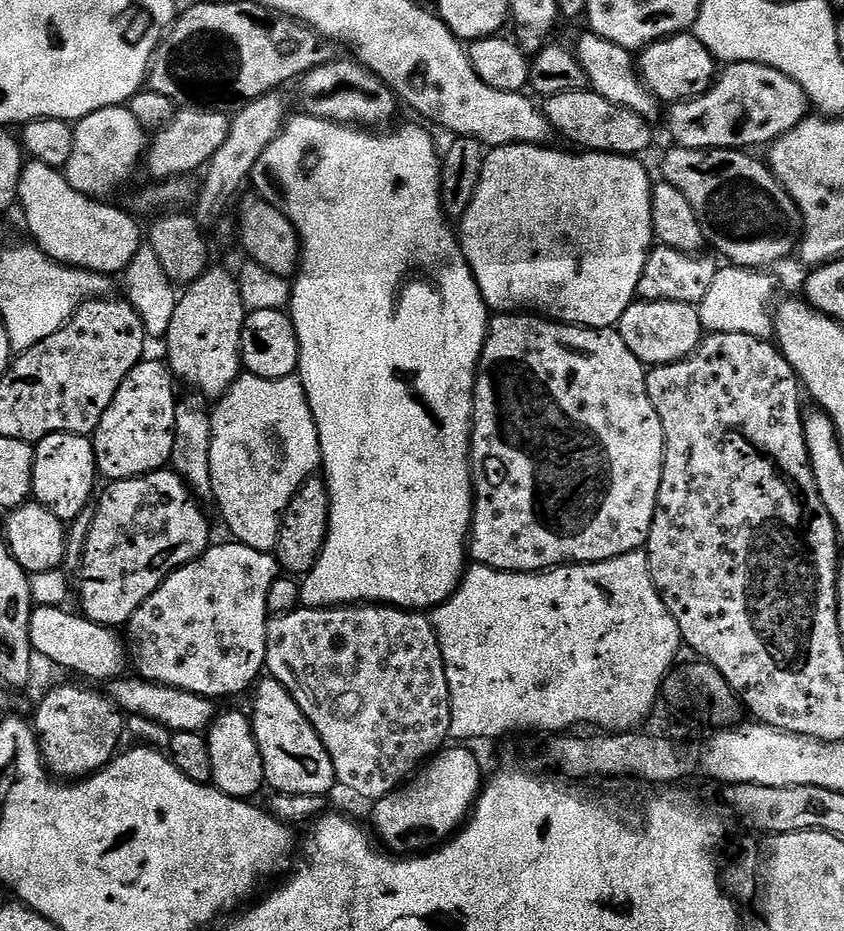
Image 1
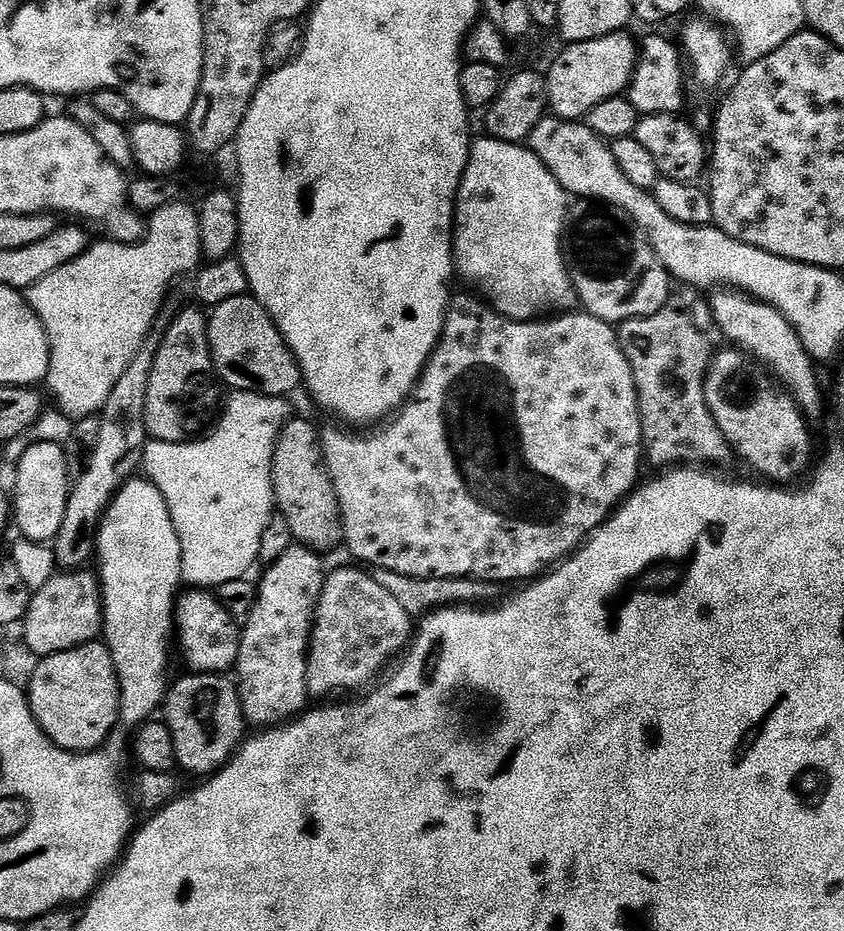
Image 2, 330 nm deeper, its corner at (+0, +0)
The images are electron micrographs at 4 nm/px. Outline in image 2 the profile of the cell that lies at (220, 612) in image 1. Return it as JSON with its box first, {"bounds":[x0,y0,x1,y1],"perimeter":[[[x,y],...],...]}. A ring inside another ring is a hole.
{"bounds":[174,589,239,674],"perimeter":[[[191,589],[188,592],[179,597],[174,611],[174,626],[177,636],[179,634],[178,642],[184,660],[196,674],[225,673],[236,662],[239,627],[228,611],[218,603],[215,595],[201,589]]]}

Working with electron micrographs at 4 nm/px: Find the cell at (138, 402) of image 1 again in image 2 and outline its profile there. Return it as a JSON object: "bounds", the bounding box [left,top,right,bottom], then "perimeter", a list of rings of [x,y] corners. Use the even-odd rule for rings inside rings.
{"bounds":[146,308,222,444],"perimeter":[[[187,308],[177,312],[168,329],[162,333],[154,370],[150,370],[150,386],[146,386],[146,430],[151,439],[167,444],[190,444],[203,437],[217,423],[222,412],[222,384],[212,364],[212,351],[208,345],[208,316],[196,308]]]}

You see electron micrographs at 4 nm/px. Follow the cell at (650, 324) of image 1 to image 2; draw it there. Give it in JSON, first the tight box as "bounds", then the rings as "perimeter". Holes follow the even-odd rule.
{"bounds":[562,198,674,326],"perimeter":[[[587,198],[573,203],[568,210],[566,235],[562,243],[564,260],[568,263],[568,277],[572,279],[572,289],[576,292],[579,307],[588,315],[619,326],[625,320],[658,314],[658,310],[669,307],[668,295],[674,287],[673,281],[662,266],[658,254],[654,254],[650,242],[644,237],[644,231],[622,209]]]}

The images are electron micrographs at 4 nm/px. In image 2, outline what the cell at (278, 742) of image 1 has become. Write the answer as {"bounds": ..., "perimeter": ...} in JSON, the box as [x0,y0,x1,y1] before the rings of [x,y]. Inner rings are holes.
{"bounds":[234,546,326,730],"perimeter":[[[293,546],[278,558],[278,562],[263,569],[264,577],[258,580],[256,601],[249,610],[239,633],[239,648],[234,665],[235,679],[238,681],[240,705],[244,719],[253,729],[267,730],[283,726],[289,720],[295,720],[309,707],[308,683],[308,649],[312,639],[312,620],[316,617],[316,603],[322,594],[326,567],[319,555],[303,546]]]}

